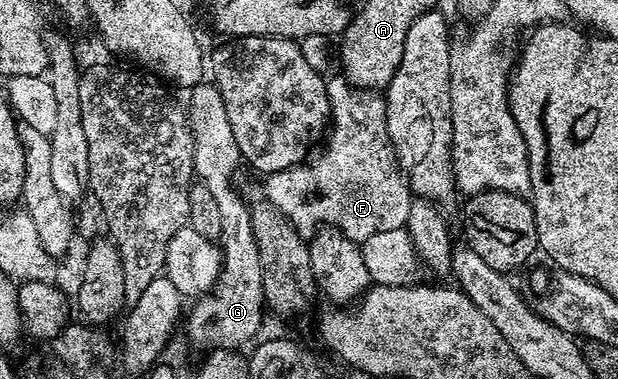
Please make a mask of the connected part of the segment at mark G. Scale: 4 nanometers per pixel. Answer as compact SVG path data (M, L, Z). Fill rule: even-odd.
M212 82L195 84L189 94L190 98L186 100L187 123L194 142L195 177L210 190L222 215L222 234L218 241L222 255L221 274L214 293L207 293L197 300L202 304L212 304L212 316L208 316L208 324L216 324L216 340L212 340L212 350L232 350L254 337L262 326L266 313L264 271L254 238L252 211L247 201L238 196L232 182L242 159L228 121L223 96Z

